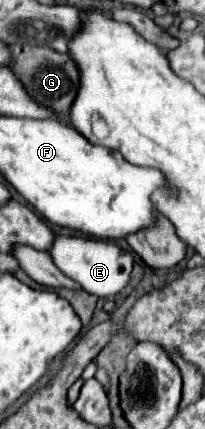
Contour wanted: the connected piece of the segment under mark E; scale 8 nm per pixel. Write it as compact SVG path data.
M55 236L49 256L51 256L51 260L55 260L55 266L59 266L59 270L63 274L67 274L71 280L79 282L79 286L83 286L85 292L95 294L99 298L121 292L127 286L129 274L133 268L131 252L117 248L117 244L113 244L113 242L81 238L81 236Z

